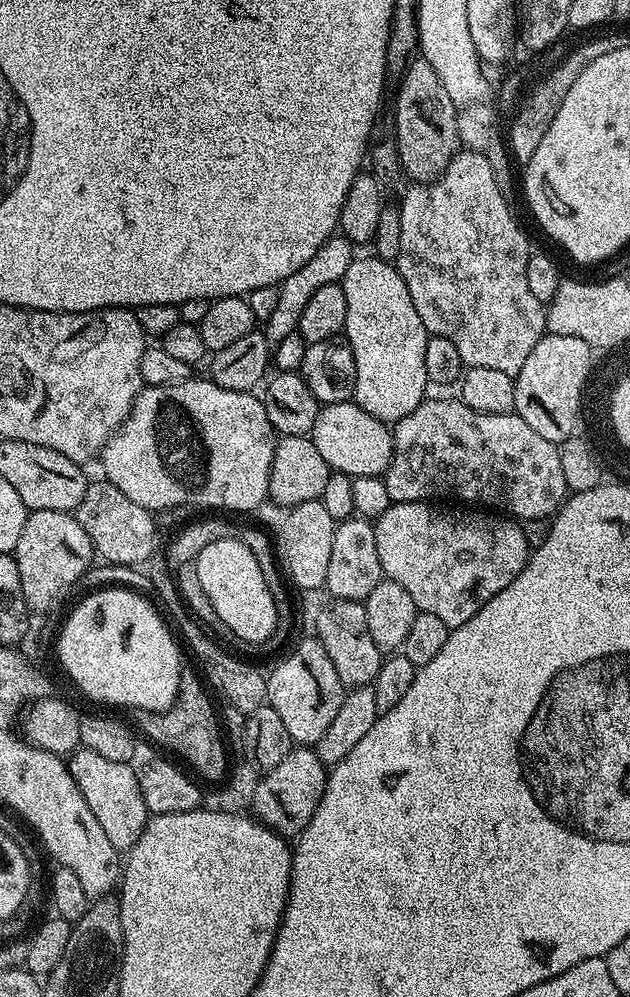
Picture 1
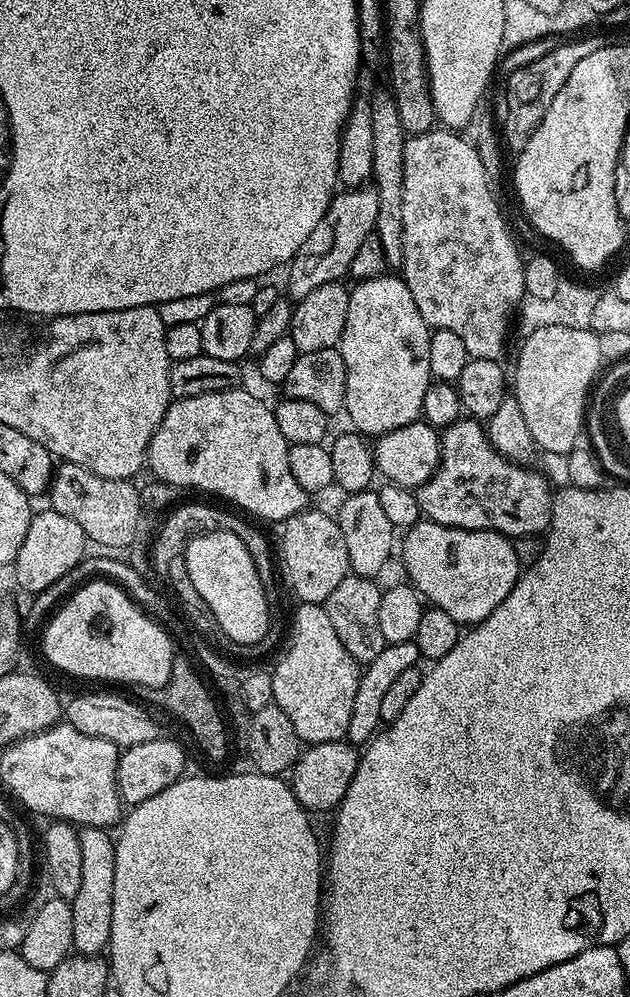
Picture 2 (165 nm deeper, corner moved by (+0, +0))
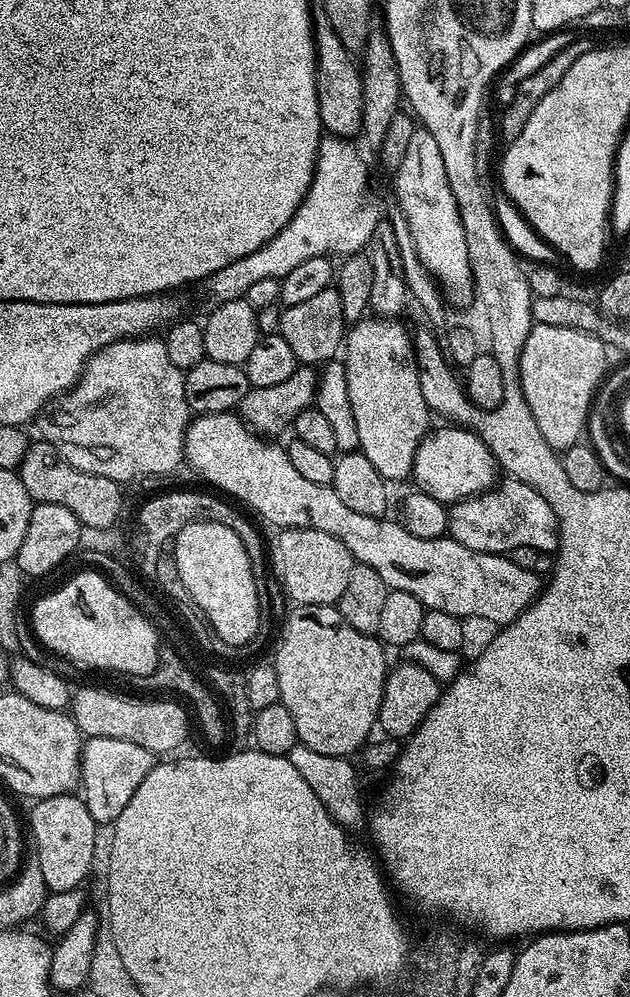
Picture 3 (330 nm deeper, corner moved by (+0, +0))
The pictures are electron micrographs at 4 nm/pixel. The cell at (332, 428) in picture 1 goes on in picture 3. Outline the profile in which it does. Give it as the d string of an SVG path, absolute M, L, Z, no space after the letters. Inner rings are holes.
M440 427L444 428L437 432L436 429L429 431L414 454L411 479L416 480L415 487L445 506L451 506L471 496L479 496L481 492L493 487L498 480L498 465L486 442L482 442L482 438L469 428Z

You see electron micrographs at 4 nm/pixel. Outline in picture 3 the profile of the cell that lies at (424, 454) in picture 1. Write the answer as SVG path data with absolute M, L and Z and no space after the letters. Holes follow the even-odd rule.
M504 478L479 496L471 496L448 508L447 535L462 542L466 550L510 554L518 546L534 546L555 553L560 546L560 527L550 502L526 482Z

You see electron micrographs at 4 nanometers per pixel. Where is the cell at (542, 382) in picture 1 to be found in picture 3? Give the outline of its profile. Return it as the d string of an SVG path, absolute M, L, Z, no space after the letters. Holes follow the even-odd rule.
M532 325L526 346L520 351L520 388L526 394L526 402L530 402L530 414L534 414L538 430L542 430L542 438L552 448L563 450L581 443L593 397L606 376L604 352L606 345L585 332Z

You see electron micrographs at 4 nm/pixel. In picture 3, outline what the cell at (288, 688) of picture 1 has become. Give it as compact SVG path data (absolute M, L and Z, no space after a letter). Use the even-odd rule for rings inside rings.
M297 604L291 610L293 612L285 618L284 625L280 628L280 641L276 644L276 657L274 657L276 673L278 674L280 703L284 704L286 710L290 710L291 716L294 717L294 730L299 743L310 746L310 750L318 750L318 754L351 757L352 752L357 751L356 753L359 753L369 743L370 737L368 735L371 734L372 728L374 732L380 719L384 683L390 671L388 656L384 653L386 651L385 645L376 636L367 636L354 630L354 626L350 626L350 622L346 622L346 618L342 618L339 607L331 604Z

